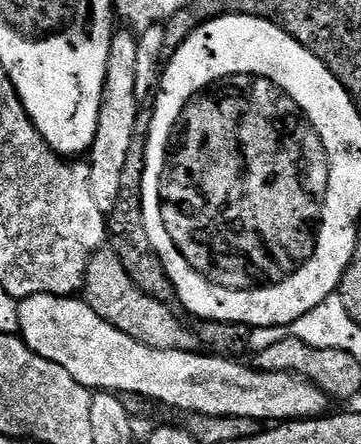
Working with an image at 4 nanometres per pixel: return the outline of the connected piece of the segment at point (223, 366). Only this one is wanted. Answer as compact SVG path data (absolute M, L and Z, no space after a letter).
M34 294L19 302L19 334L25 345L37 356L53 360L77 380L77 384L92 392L114 392L120 396L140 394L155 402L164 402L175 410L184 410L187 416L204 414L206 418L252 418L264 424L282 424L292 420L322 418L328 413L328 394L300 374L285 372L265 372L250 365L242 366L242 361L216 356L210 352L189 350L158 350L149 348L133 336L113 328L89 304L79 296L58 298L56 294Z

